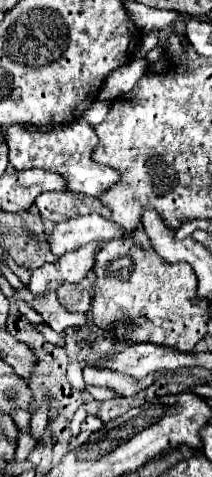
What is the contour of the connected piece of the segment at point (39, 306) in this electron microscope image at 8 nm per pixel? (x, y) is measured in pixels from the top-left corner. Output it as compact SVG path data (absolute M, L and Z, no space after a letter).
M30 290L26 292L18 292L18 296L22 300L26 300L34 310L38 310L44 318L44 322L56 330L58 334L62 334L64 328L68 326L80 326L80 328L88 328L90 326L90 316L88 314L72 314L68 312L60 302L58 302L58 296L56 292L48 292L40 298L34 298Z

